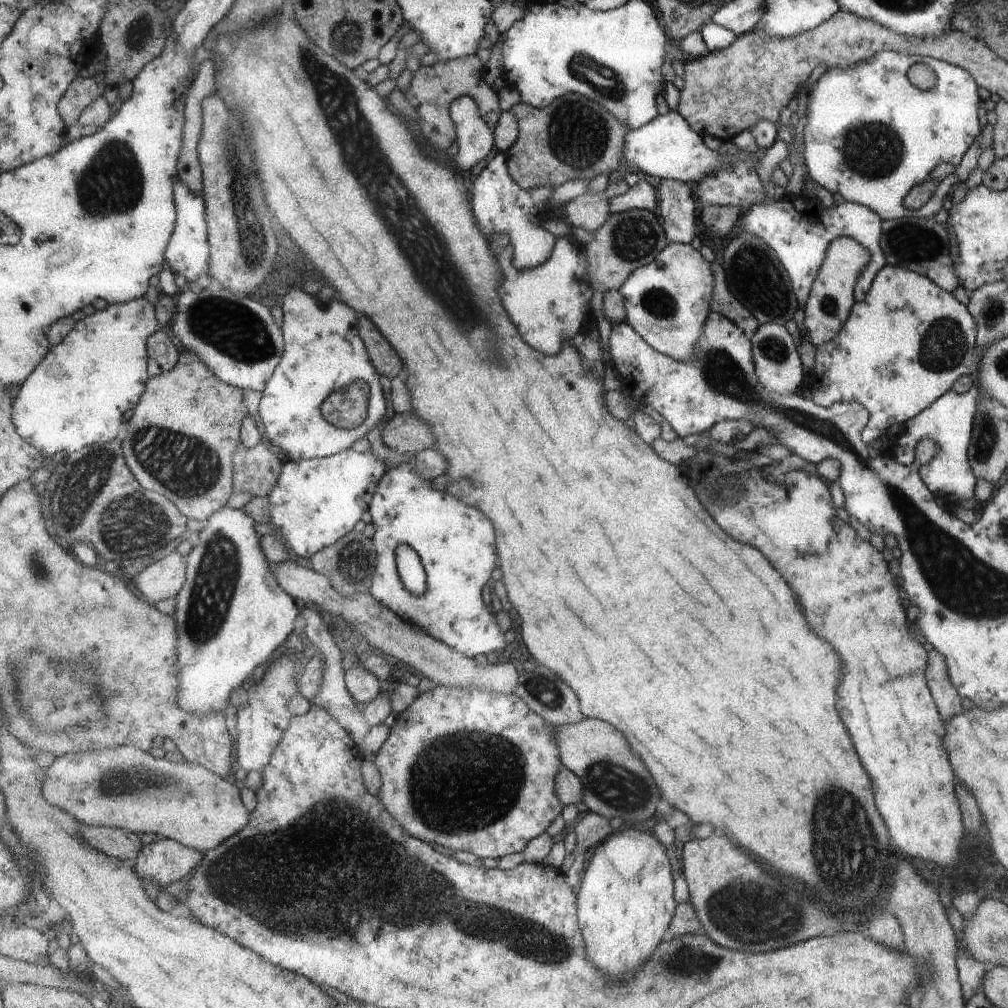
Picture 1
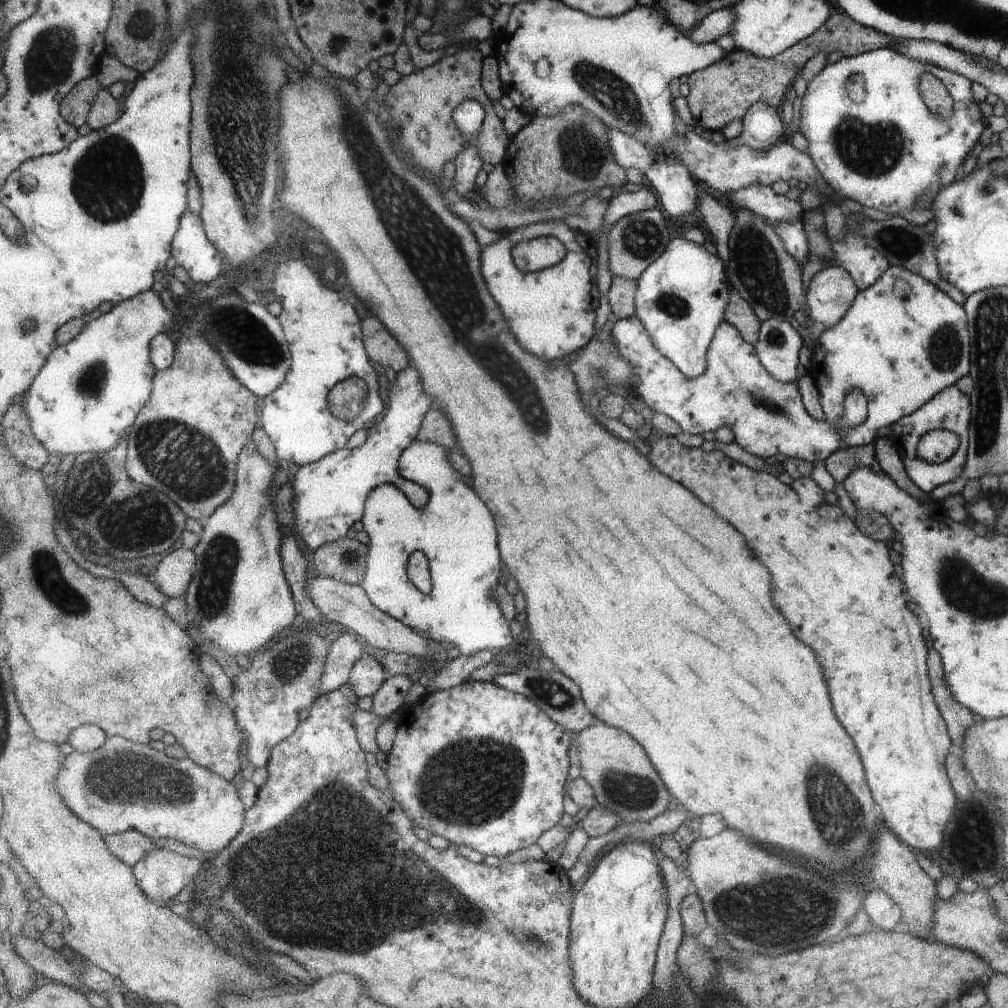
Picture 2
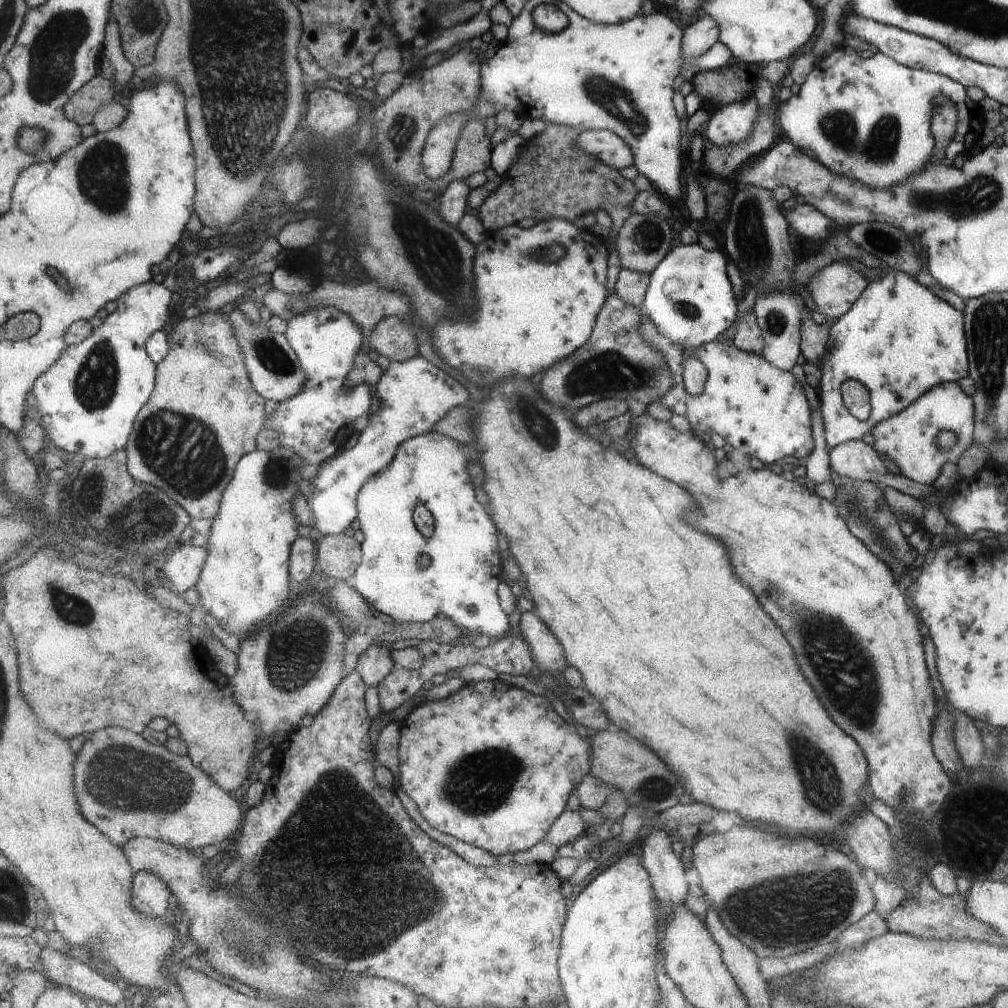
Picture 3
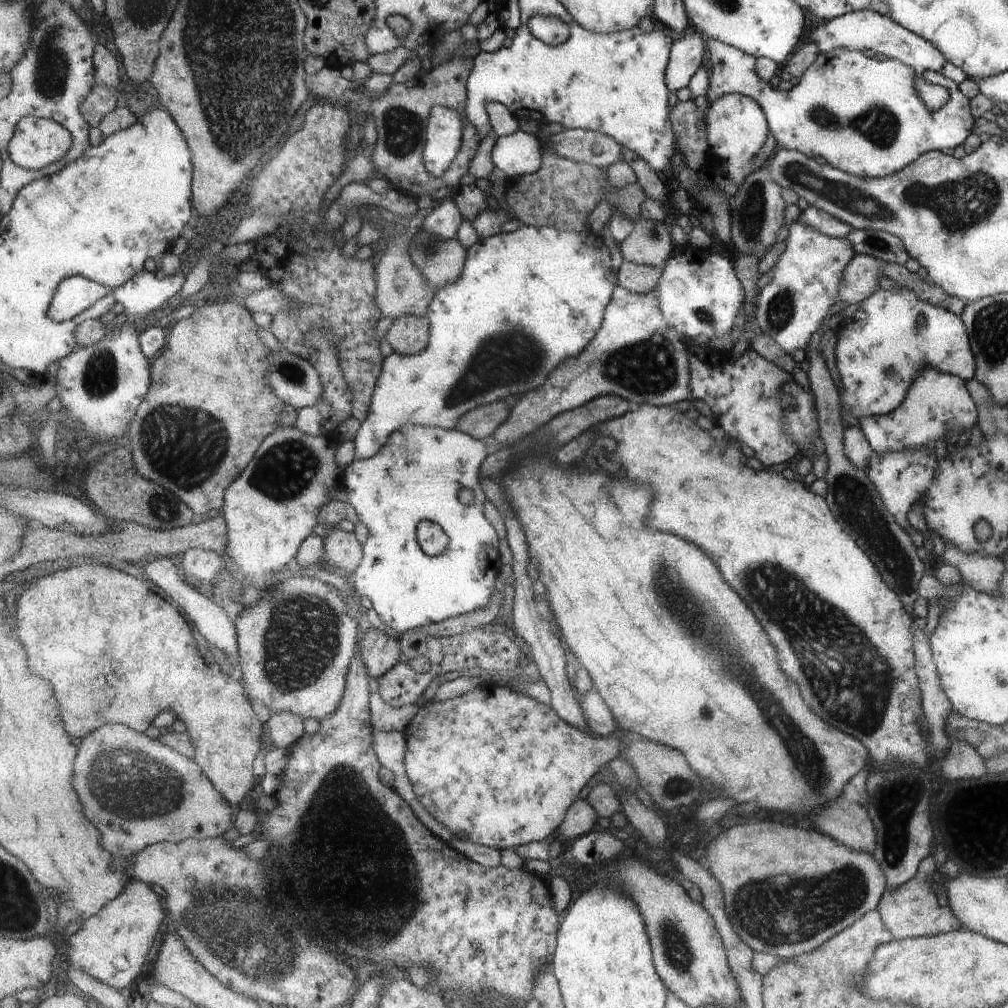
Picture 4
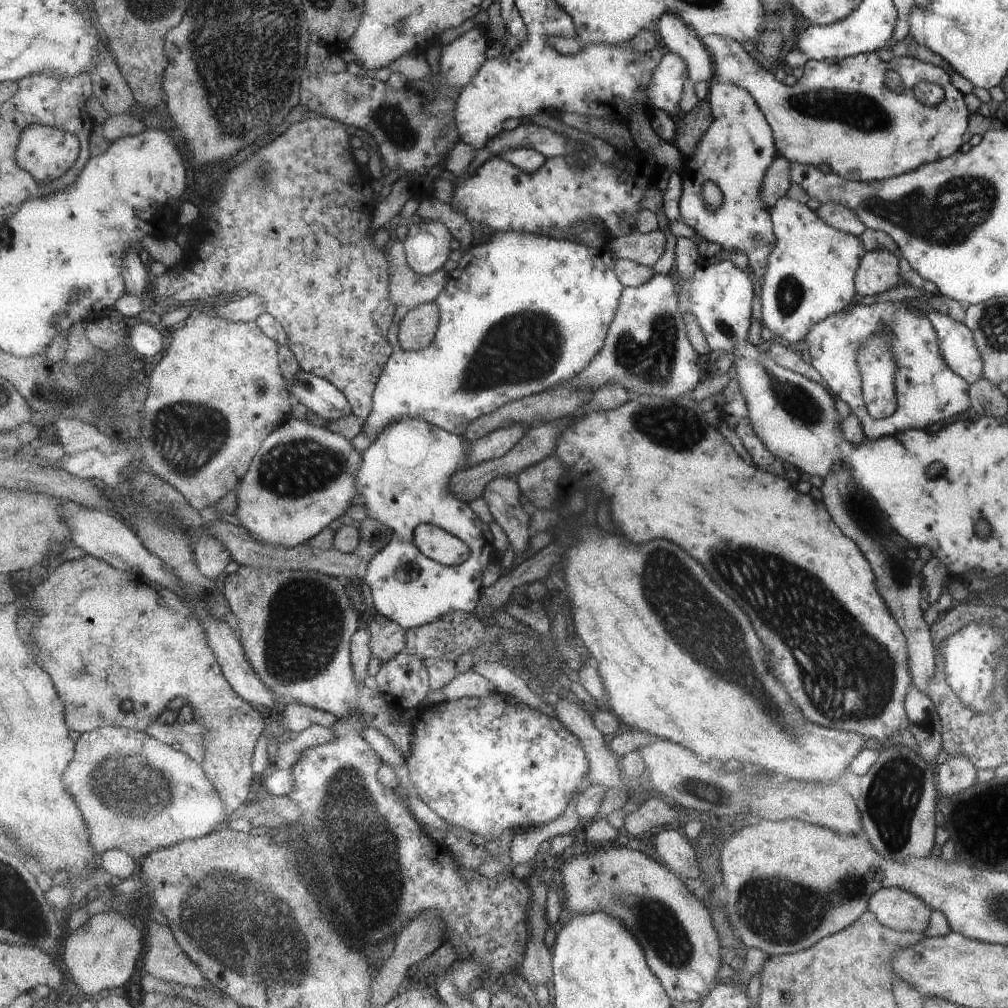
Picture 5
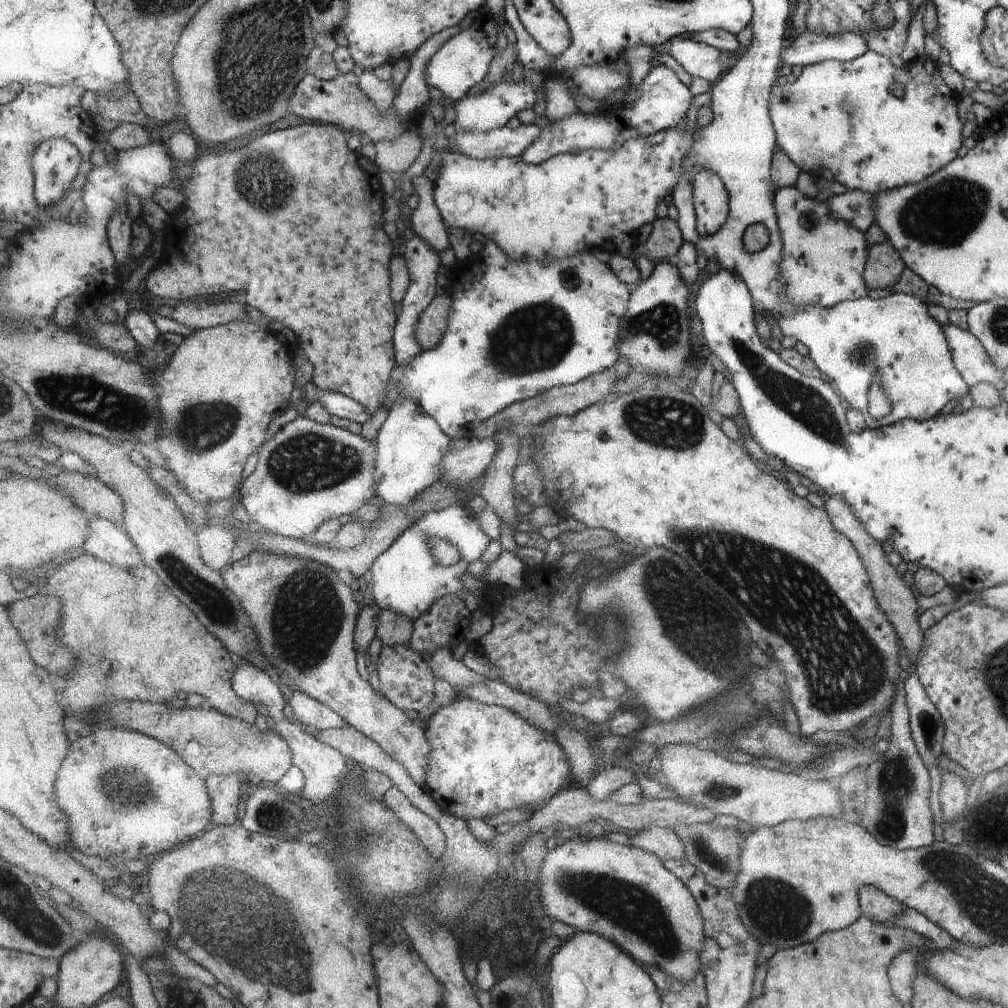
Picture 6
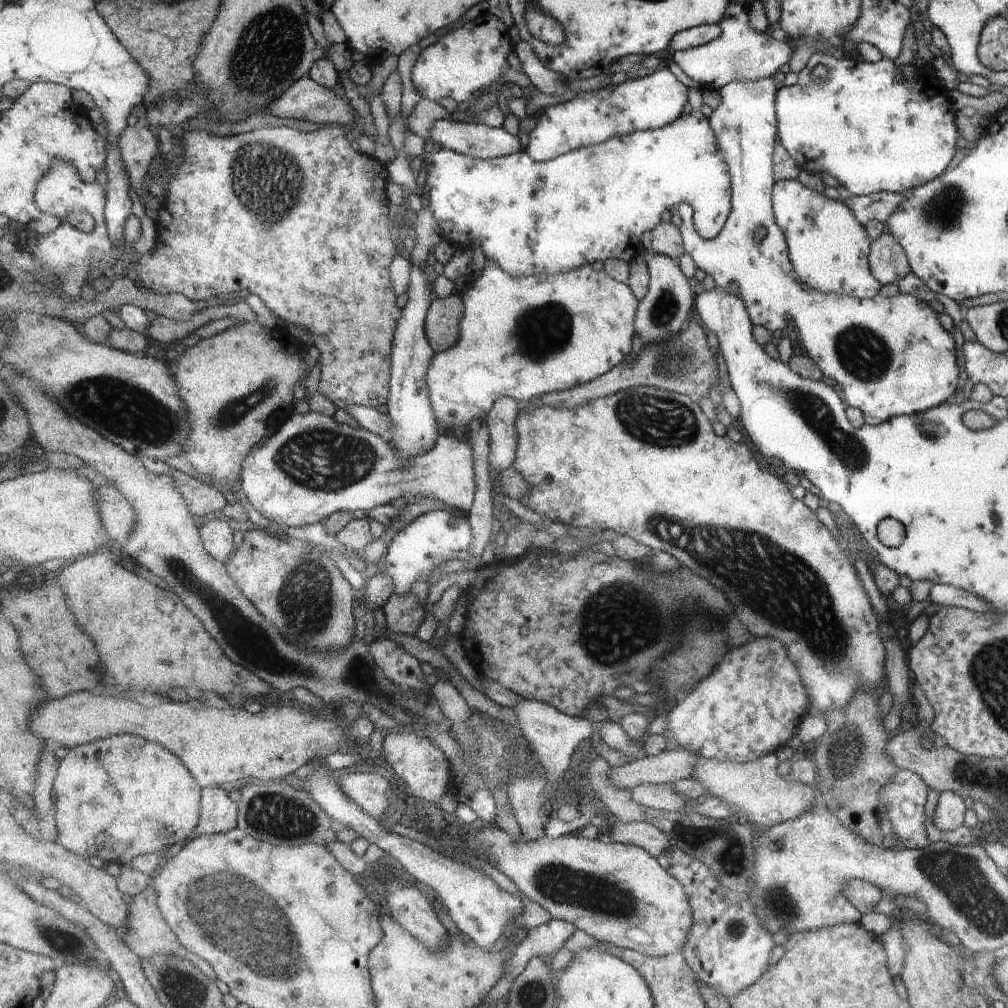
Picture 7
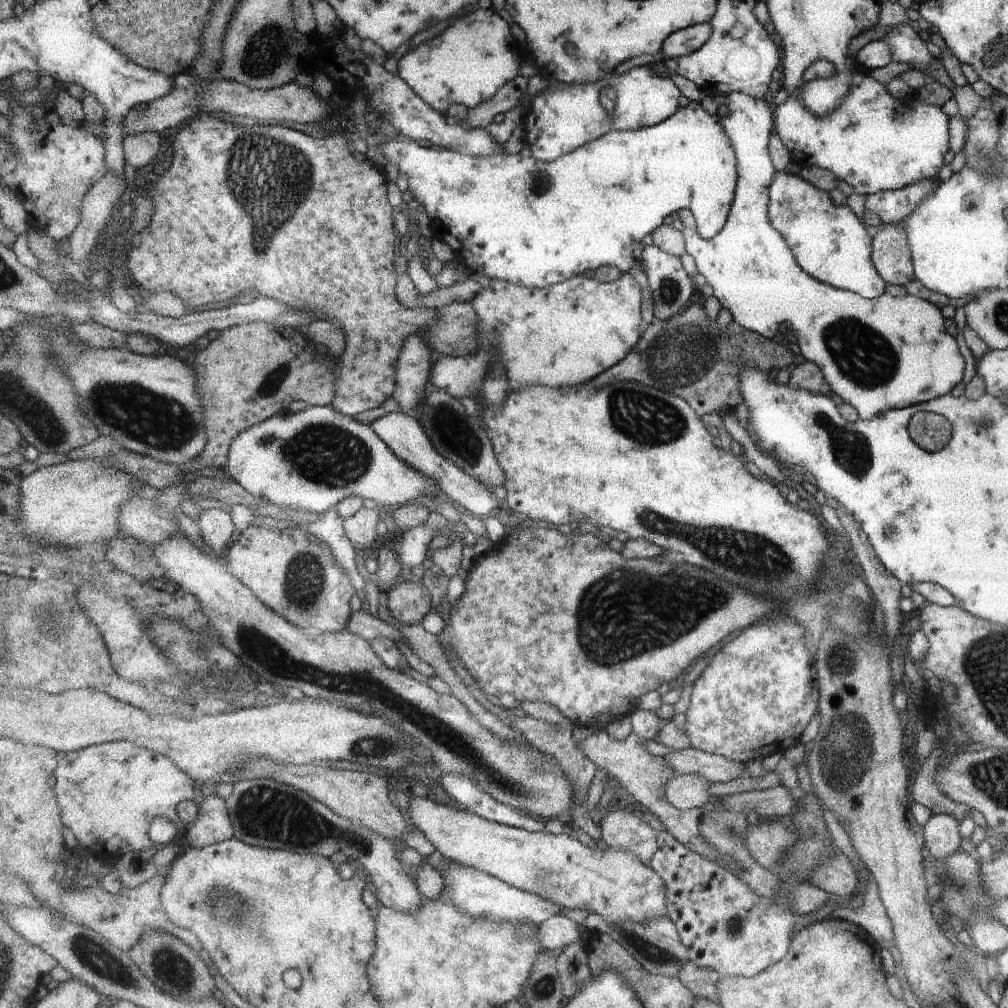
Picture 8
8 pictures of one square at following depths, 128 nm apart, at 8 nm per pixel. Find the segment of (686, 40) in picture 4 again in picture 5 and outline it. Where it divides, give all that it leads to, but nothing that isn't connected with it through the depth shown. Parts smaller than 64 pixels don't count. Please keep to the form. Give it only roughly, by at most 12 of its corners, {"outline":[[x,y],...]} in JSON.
{"outline":[[679,54],[662,58],[651,80],[650,112],[676,121],[689,66]]}

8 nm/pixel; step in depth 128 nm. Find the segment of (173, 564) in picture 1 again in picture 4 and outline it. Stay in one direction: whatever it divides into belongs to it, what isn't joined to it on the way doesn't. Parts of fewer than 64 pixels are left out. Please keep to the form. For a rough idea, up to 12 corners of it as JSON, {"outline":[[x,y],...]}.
{"outline":[[188,550],[182,572],[212,585],[230,564],[216,552]]}

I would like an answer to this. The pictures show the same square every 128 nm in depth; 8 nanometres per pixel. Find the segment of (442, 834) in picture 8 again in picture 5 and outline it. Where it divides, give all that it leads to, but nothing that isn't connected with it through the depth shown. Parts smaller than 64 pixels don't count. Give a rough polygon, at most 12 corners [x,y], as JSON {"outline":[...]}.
{"outline":[[634,844],[560,863],[571,914],[625,924],[672,1000],[717,986],[719,935]]}

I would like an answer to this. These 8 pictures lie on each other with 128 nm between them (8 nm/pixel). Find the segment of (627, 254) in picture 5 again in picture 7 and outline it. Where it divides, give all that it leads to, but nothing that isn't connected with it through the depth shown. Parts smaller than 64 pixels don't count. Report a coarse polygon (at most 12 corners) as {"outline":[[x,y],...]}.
{"outline":[[661,223],[648,250],[678,261],[686,253],[680,227]]}

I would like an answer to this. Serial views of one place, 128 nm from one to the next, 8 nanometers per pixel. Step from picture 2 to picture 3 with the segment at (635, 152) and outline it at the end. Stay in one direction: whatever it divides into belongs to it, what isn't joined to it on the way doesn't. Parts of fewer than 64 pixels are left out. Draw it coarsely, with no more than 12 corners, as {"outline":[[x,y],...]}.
{"outline":[[608,129],[584,132],[575,145],[621,172],[636,154]]}

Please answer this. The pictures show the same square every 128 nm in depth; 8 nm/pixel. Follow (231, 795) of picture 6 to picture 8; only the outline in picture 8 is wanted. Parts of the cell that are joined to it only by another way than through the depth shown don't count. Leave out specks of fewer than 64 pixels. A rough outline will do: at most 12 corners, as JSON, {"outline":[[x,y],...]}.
{"outline":[[206,796],[186,836],[193,848],[231,840],[225,799]]}

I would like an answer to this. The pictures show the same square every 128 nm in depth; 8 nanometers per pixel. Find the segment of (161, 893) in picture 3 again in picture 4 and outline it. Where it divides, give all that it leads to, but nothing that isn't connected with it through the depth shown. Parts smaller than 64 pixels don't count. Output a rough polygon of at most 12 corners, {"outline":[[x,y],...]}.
{"outline":[[130,879],[68,937],[71,971],[119,991],[152,956],[166,900]]}

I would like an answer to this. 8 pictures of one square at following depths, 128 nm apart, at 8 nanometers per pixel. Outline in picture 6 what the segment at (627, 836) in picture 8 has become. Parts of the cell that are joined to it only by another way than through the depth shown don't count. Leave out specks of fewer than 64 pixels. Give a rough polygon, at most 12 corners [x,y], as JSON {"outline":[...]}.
{"outline":[[649,826],[630,844],[661,860],[686,860],[674,830]]}

